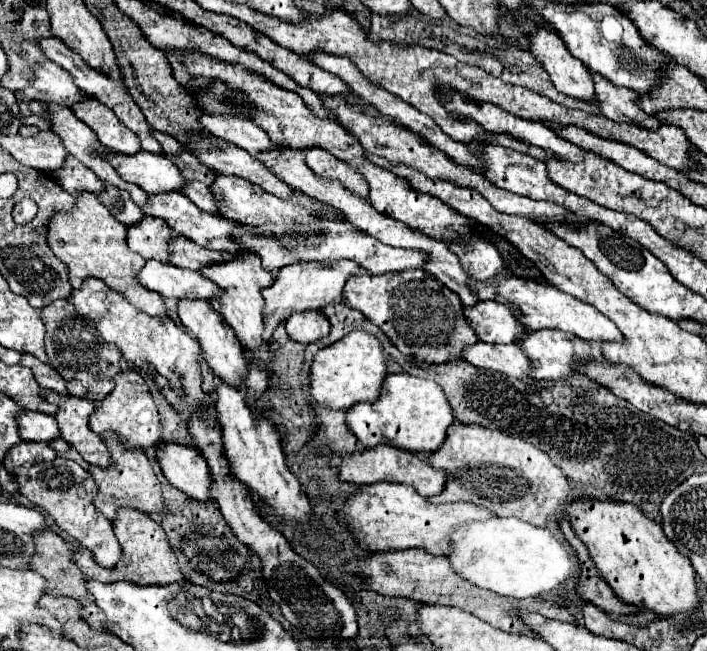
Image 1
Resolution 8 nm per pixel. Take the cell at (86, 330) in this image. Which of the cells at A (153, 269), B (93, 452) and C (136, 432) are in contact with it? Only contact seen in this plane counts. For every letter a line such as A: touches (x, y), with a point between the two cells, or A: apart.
A: apart
B: touches (81, 398)
C: touches (113, 387)

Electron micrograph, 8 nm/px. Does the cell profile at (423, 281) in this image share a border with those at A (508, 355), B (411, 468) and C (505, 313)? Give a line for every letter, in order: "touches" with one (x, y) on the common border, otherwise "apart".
A: touches (468, 348)
B: apart
C: touches (471, 325)

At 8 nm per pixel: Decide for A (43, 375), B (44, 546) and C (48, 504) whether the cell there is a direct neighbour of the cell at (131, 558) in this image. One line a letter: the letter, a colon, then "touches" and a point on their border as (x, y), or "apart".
A: apart
B: touches (78, 566)
C: touches (94, 556)

